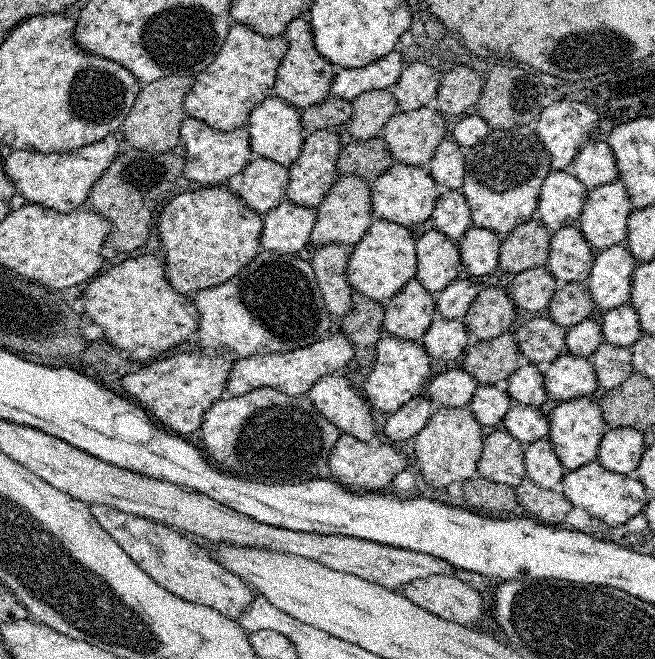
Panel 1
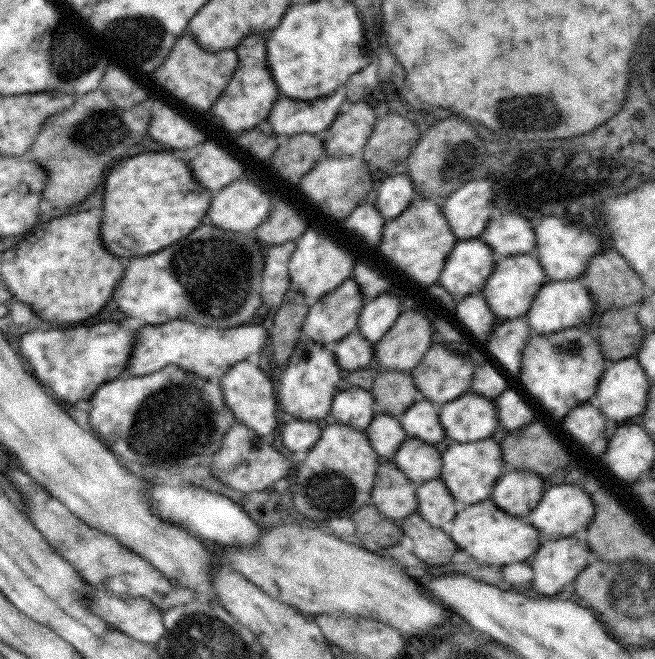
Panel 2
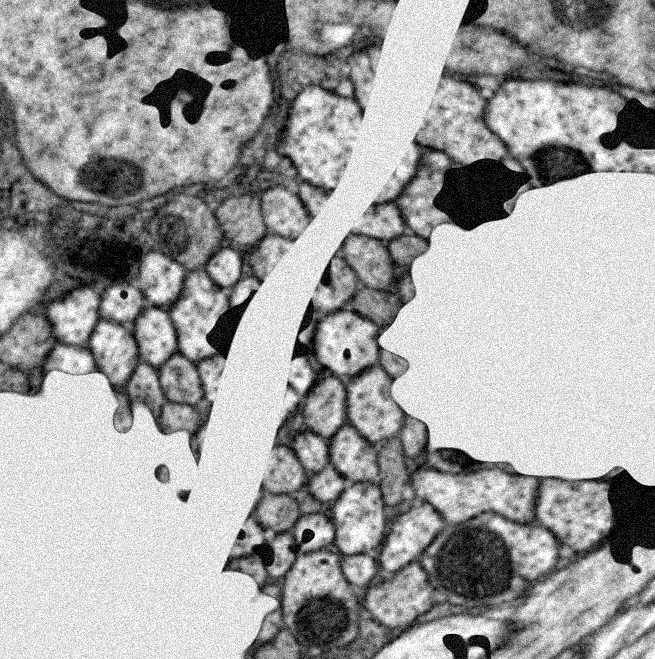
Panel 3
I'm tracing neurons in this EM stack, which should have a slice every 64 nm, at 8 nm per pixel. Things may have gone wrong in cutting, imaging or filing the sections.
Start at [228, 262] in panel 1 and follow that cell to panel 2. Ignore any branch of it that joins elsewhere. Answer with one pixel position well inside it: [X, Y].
[150, 203]

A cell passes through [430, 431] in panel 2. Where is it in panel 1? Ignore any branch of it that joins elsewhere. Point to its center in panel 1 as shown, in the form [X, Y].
[525, 387]

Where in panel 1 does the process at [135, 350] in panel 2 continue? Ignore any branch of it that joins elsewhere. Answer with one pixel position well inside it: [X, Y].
[292, 372]

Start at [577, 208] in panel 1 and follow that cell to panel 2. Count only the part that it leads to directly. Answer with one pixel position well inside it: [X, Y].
[468, 265]

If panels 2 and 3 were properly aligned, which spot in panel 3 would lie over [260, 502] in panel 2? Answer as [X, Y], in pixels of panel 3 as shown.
[376, 633]

